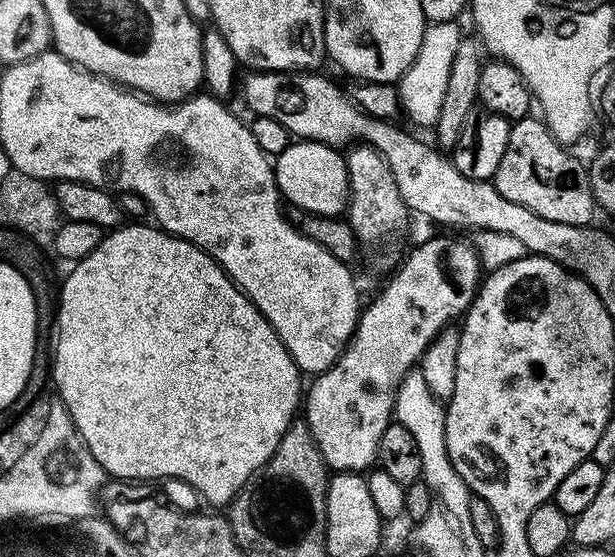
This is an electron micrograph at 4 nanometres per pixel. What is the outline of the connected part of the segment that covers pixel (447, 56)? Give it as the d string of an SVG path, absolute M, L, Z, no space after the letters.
M457 22L429 24L422 38L420 49L412 64L397 84L401 110L414 123L433 128L440 117L440 107L444 101L444 89L448 89L448 69L456 53L456 45L464 38L464 31Z

